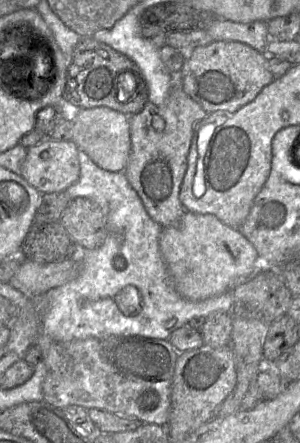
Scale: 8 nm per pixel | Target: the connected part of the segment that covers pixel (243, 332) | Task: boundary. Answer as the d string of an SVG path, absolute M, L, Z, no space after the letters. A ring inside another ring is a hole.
M232 317L231 349L237 382L232 392L215 411L215 417L225 417L240 409L240 404L264 366L263 342L269 324L256 319Z

